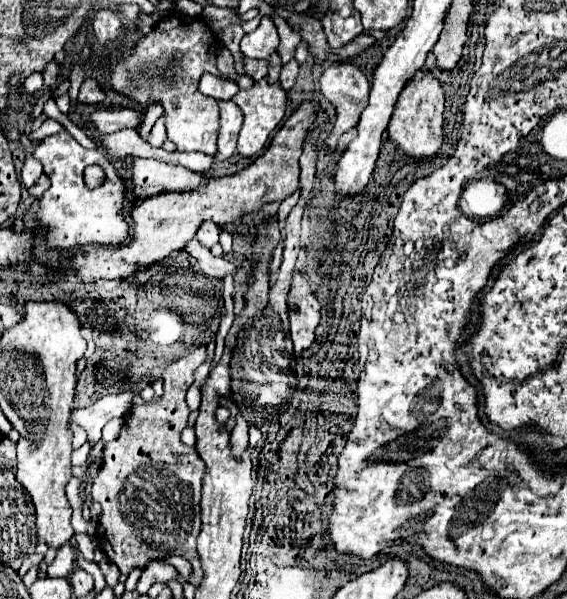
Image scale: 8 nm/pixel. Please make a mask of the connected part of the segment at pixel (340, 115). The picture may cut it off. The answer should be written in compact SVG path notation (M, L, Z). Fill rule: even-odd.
M351 63L331 65L319 79L321 93L335 105L337 121L333 133L325 141L327 149L337 145L337 139L357 127L361 111L367 107L367 97L371 91L369 79Z

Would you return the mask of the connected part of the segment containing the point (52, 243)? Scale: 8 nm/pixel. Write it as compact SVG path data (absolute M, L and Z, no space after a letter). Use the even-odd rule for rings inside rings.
M61 131L53 137L45 137L33 157L41 161L45 175L51 179L51 187L43 193L37 205L37 231L41 241L49 249L75 249L75 247L119 247L129 237L129 223L123 215L125 185L113 167L113 161L103 151L81 147L69 131ZM87 165L101 165L105 169L105 183L97 189L87 189L83 183L83 169Z

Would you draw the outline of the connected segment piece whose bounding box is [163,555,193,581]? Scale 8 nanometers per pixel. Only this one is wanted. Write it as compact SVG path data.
M171 555L171 557L165 557L163 561L167 561L167 563L171 563L179 573L181 573L181 577L185 579L185 581L189 581L189 577L191 577L191 573L193 573L193 569L191 569L191 563L185 559L185 557L177 557L177 555Z

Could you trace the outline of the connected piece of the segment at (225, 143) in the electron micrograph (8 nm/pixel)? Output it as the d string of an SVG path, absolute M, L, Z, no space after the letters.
M219 101L221 109L221 129L219 129L219 151L215 161L223 161L235 153L237 135L243 123L243 113L233 101Z

